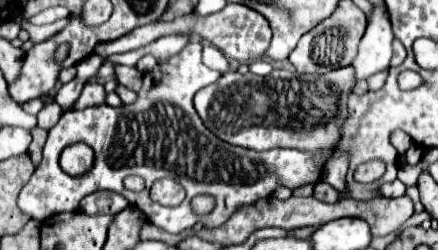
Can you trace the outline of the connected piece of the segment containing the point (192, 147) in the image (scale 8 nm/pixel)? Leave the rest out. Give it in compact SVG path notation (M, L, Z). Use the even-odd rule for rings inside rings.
M189 43L183 51L155 65L143 75L143 85L137 91L135 103L121 107L109 107L101 103L83 111L65 111L59 123L49 129L49 137L43 147L43 159L17 197L19 209L35 221L45 221L55 213L77 211L79 201L85 195L105 189L123 195L129 205L137 207L153 225L169 233L181 233L199 221L207 229L221 227L243 205L253 205L259 199L271 197L281 185L293 191L297 187L317 183L327 163L327 159L321 155L311 155L299 149L271 149L259 153L223 143L219 137L207 131L193 107L193 95L199 89L215 83L219 77L219 71L207 69L203 65L201 43ZM77 141L89 143L89 147L95 151L95 163L87 173L73 177L59 167L59 155L67 145ZM127 175L143 177L145 189L141 193L127 191L123 187L123 177ZM165 177L181 183L187 191L187 197L179 207L163 207L151 203L149 199L151 185ZM201 193L213 195L217 205L213 213L195 217L191 213L189 201Z

